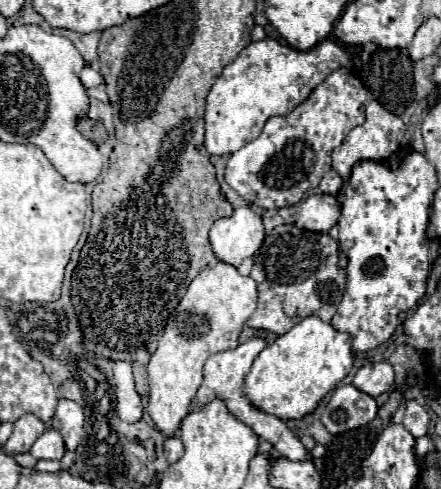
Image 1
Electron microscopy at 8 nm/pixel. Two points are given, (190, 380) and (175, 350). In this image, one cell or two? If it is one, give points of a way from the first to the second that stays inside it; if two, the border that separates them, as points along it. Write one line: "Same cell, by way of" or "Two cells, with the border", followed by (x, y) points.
Same cell, by way of (180, 366)

